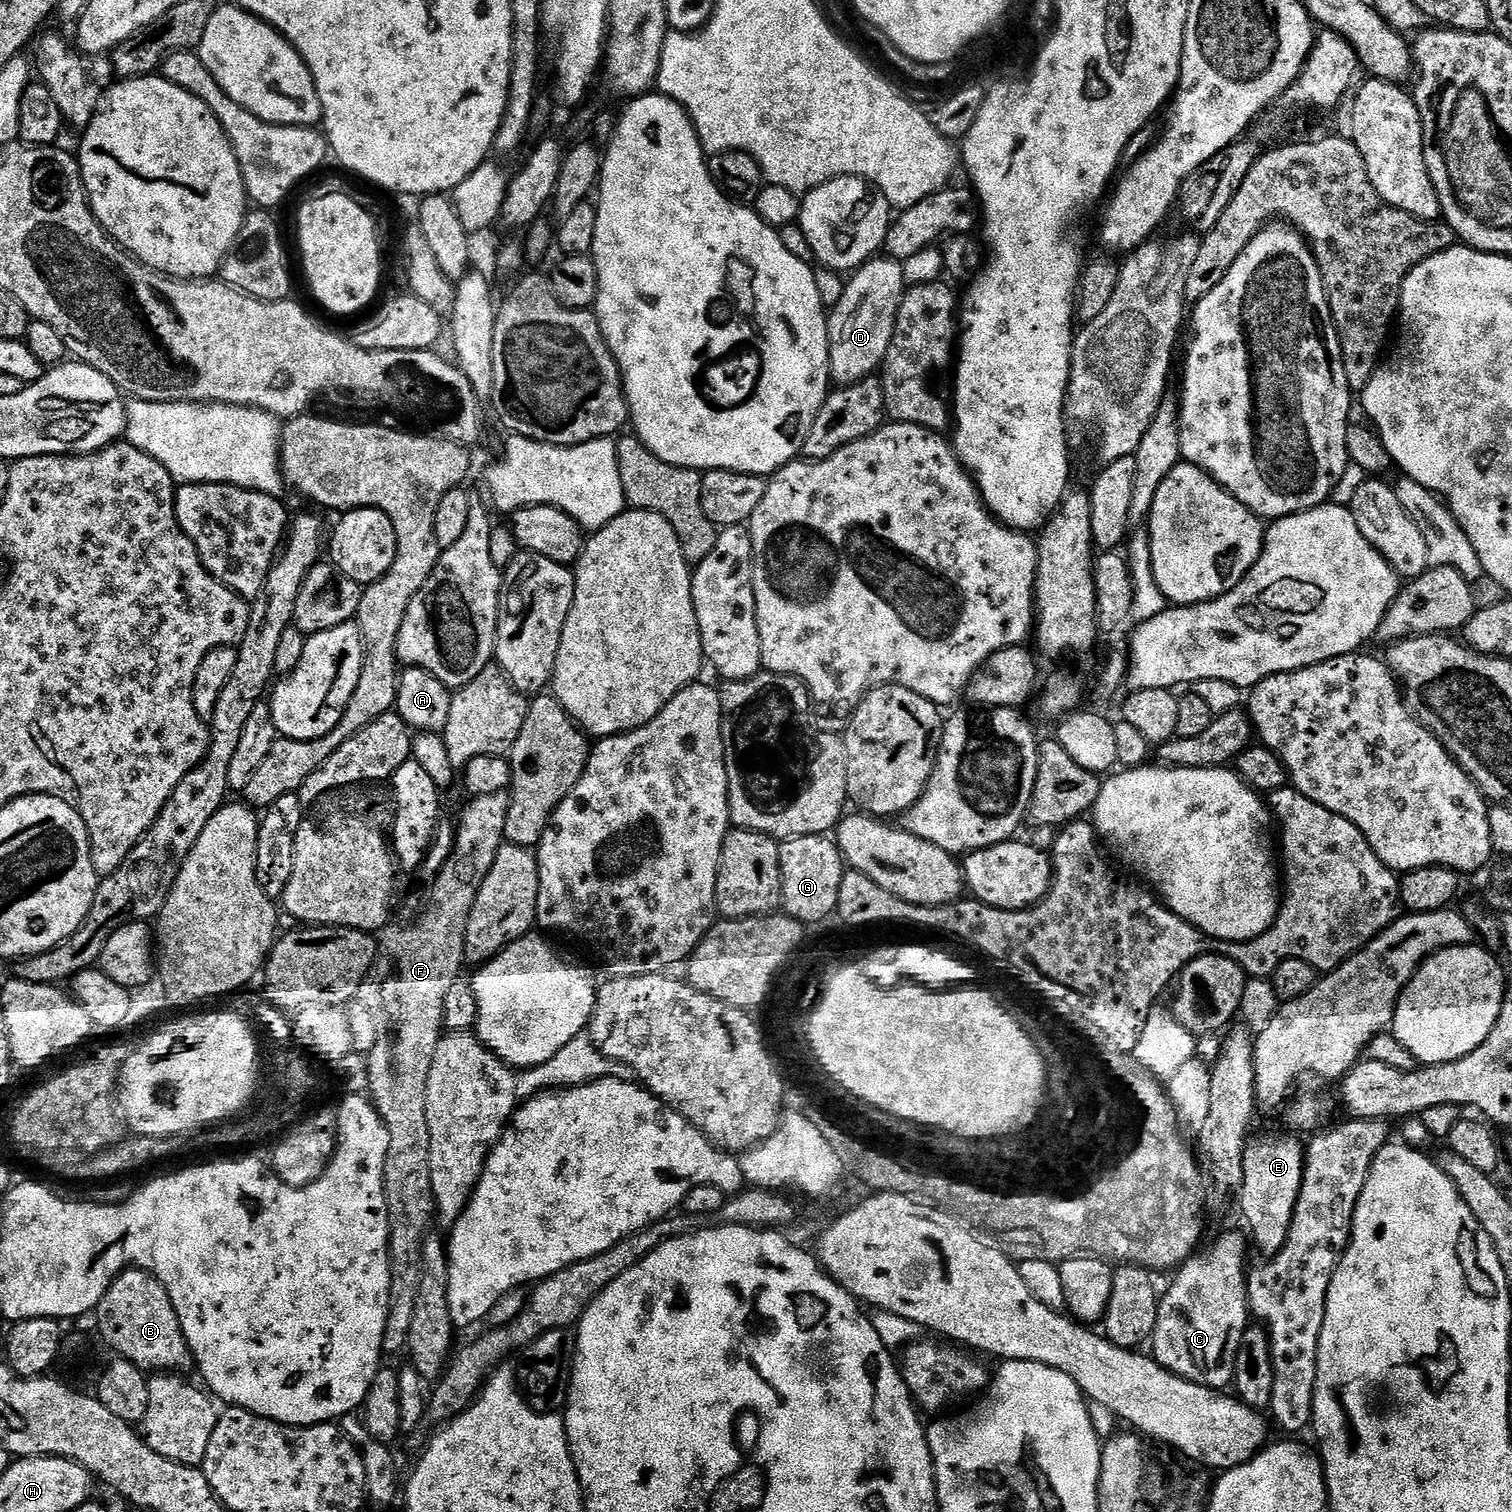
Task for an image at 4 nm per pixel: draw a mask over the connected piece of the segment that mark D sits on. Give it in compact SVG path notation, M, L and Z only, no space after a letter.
M877 254L851 273L842 298L828 312L828 375L833 385L857 384L879 373L894 338L896 315L906 291L904 268L901 261Z

